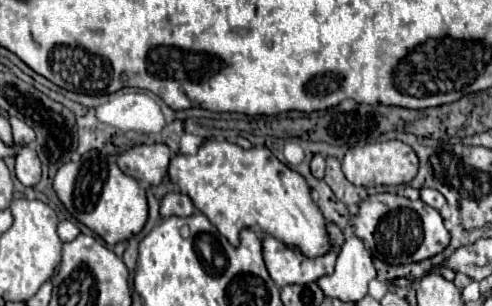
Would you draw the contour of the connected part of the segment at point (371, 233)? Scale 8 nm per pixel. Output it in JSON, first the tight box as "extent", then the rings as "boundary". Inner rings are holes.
{"extent":[354,193,450,265],"boundary":[[[380,193],[366,197],[360,203],[358,215],[354,217],[354,225],[356,237],[362,239],[366,249],[374,257],[392,265],[428,259],[446,249],[450,243],[450,233],[446,231],[444,221],[436,209],[428,207],[420,199],[410,201],[396,193]]]}

